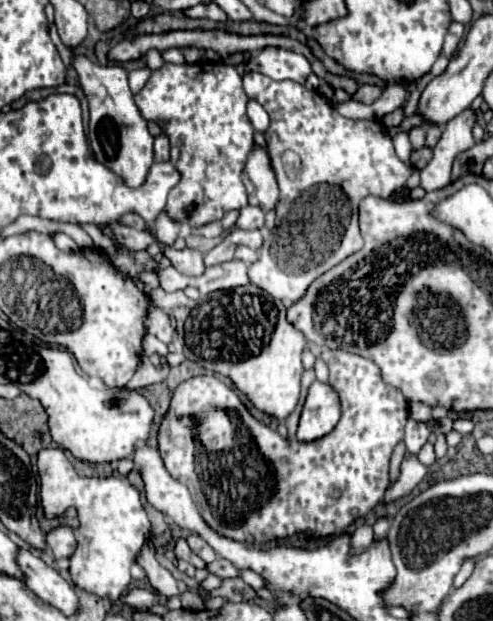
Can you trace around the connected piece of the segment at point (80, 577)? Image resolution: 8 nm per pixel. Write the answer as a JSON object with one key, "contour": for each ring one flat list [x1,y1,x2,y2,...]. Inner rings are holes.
{"contour":[[59,447,39,451,37,471,45,517,59,517,69,507,75,507,79,513,79,545,71,555,69,567,73,583,103,599,119,601,131,583,129,569,151,535,151,521,143,509,139,491,127,481,127,477,79,477]]}

